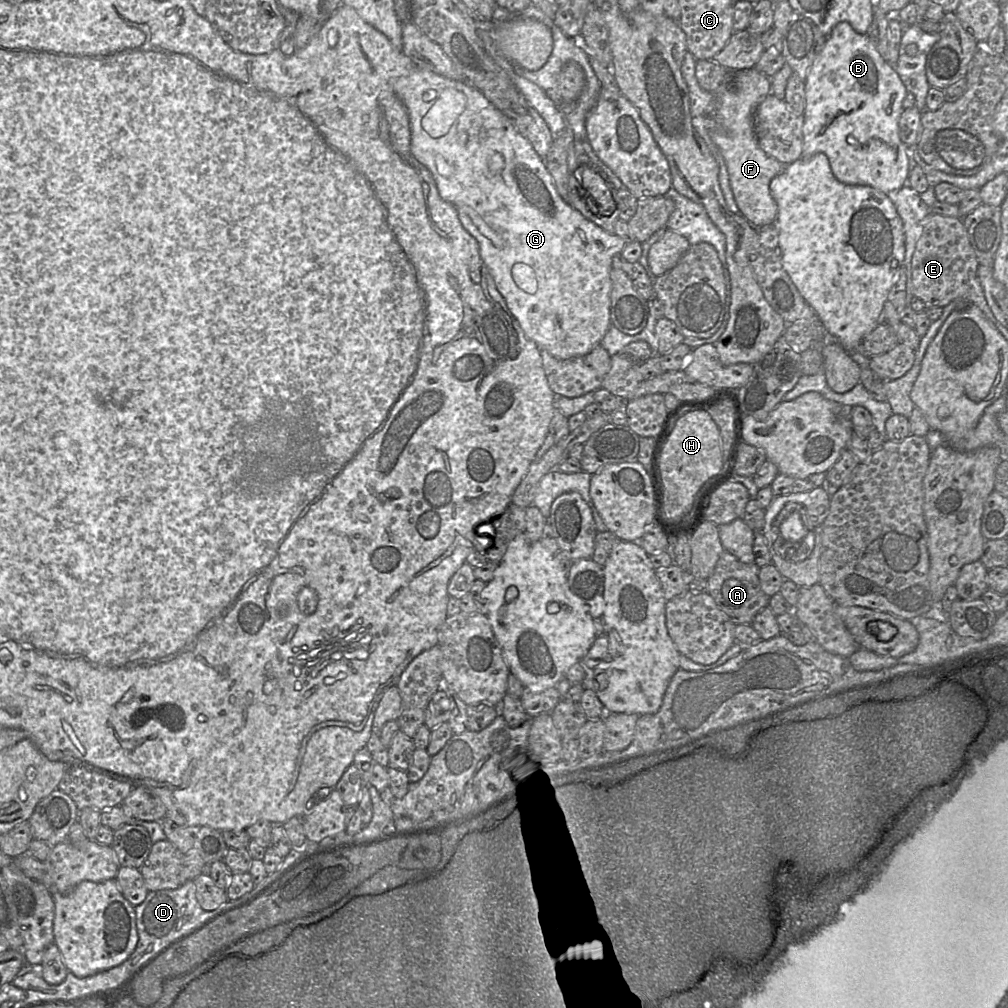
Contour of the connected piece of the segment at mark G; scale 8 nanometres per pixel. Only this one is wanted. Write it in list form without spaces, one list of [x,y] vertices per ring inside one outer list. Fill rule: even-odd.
[[[414,66],[408,76],[394,80],[393,91],[409,116],[413,156],[431,173],[441,197],[455,207],[463,228],[475,239],[497,290],[525,335],[561,360],[591,352],[611,325],[612,259],[621,254],[626,242],[587,220],[561,198],[543,158],[529,140],[466,81],[451,80]],[[427,90],[438,92],[435,102],[422,99]]]

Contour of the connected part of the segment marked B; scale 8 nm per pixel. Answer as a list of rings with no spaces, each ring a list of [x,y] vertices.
[[[848,22],[835,25],[813,61],[804,85],[802,157],[825,154],[835,178],[847,185],[869,186],[888,194],[907,184],[912,161],[908,146],[900,139],[898,122],[908,92],[894,66],[882,58],[869,35],[857,33]]]

